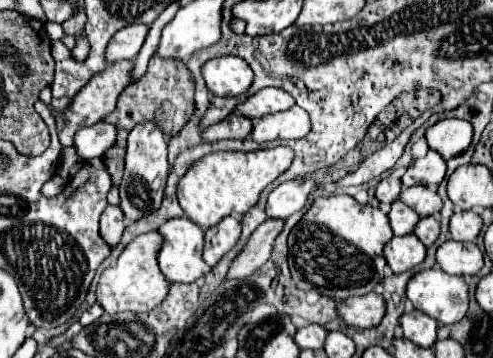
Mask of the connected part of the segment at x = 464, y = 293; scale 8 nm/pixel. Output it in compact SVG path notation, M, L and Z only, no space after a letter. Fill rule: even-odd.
M441 268L417 272L407 282L407 298L413 306L441 324L459 322L469 308L469 288L463 276L451 276Z

